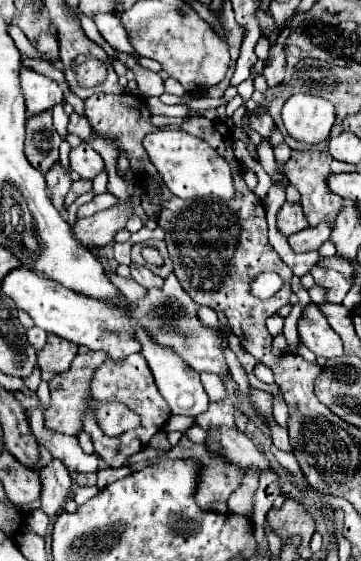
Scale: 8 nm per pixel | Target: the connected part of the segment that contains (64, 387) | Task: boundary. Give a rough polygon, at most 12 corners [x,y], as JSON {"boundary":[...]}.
{"boundary":[[75,356],[65,374],[49,380],[49,430],[73,436],[81,414],[89,380],[107,356]]}

